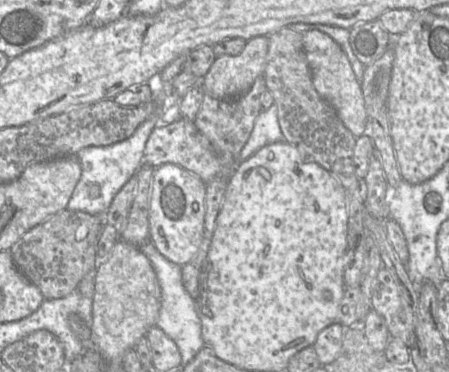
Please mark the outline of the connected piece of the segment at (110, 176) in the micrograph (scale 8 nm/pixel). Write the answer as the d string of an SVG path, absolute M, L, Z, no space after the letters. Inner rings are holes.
M164 91L155 93L154 102L158 107L156 114L144 121L129 138L108 146L86 147L76 154L81 165L81 177L74 188L67 209L83 211L95 216L104 216L115 195L137 173L143 164L146 142L153 129L160 124L159 108L165 100L166 95ZM90 185L97 185L99 187L99 195L95 198L90 197L88 194Z

